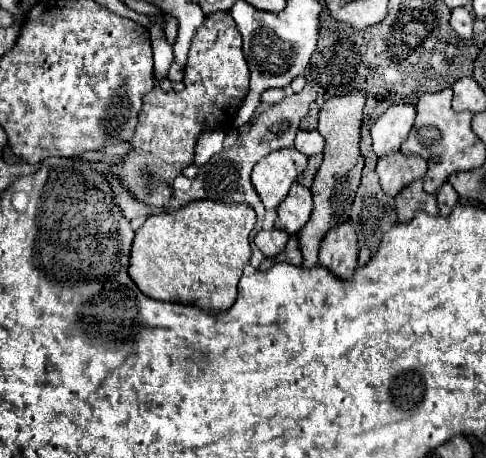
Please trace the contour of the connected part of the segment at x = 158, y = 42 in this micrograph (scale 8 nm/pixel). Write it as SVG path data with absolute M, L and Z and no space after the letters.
M152 25L150 35L152 35L152 47L154 47L154 73L156 73L158 81L164 81L174 63L174 53L172 53L172 47L168 45L160 25Z

